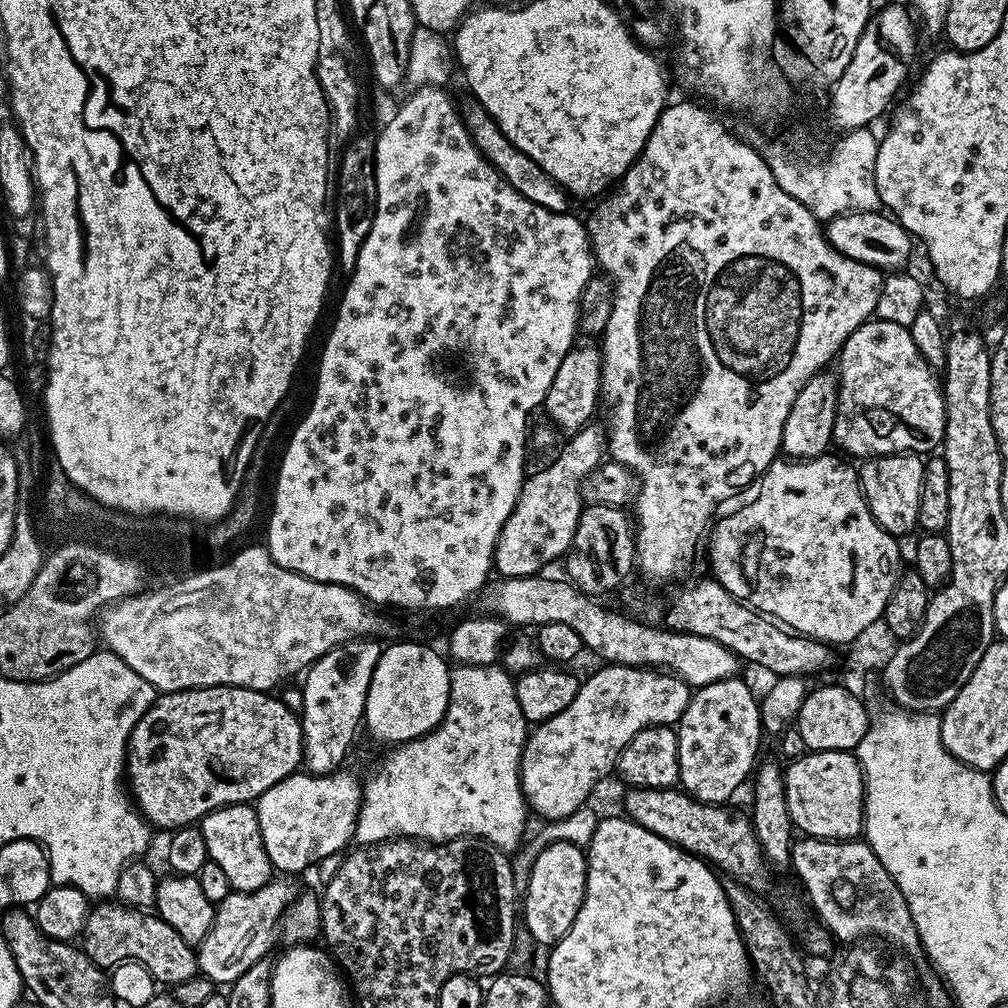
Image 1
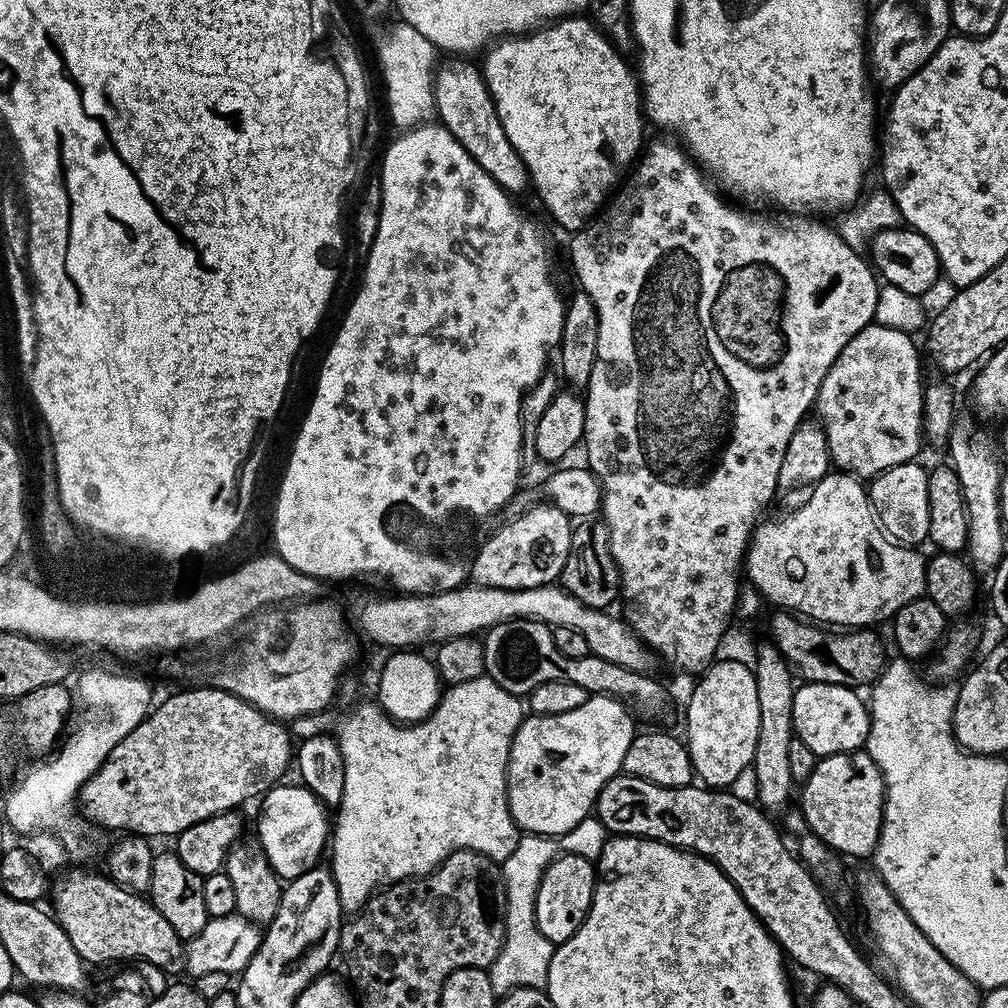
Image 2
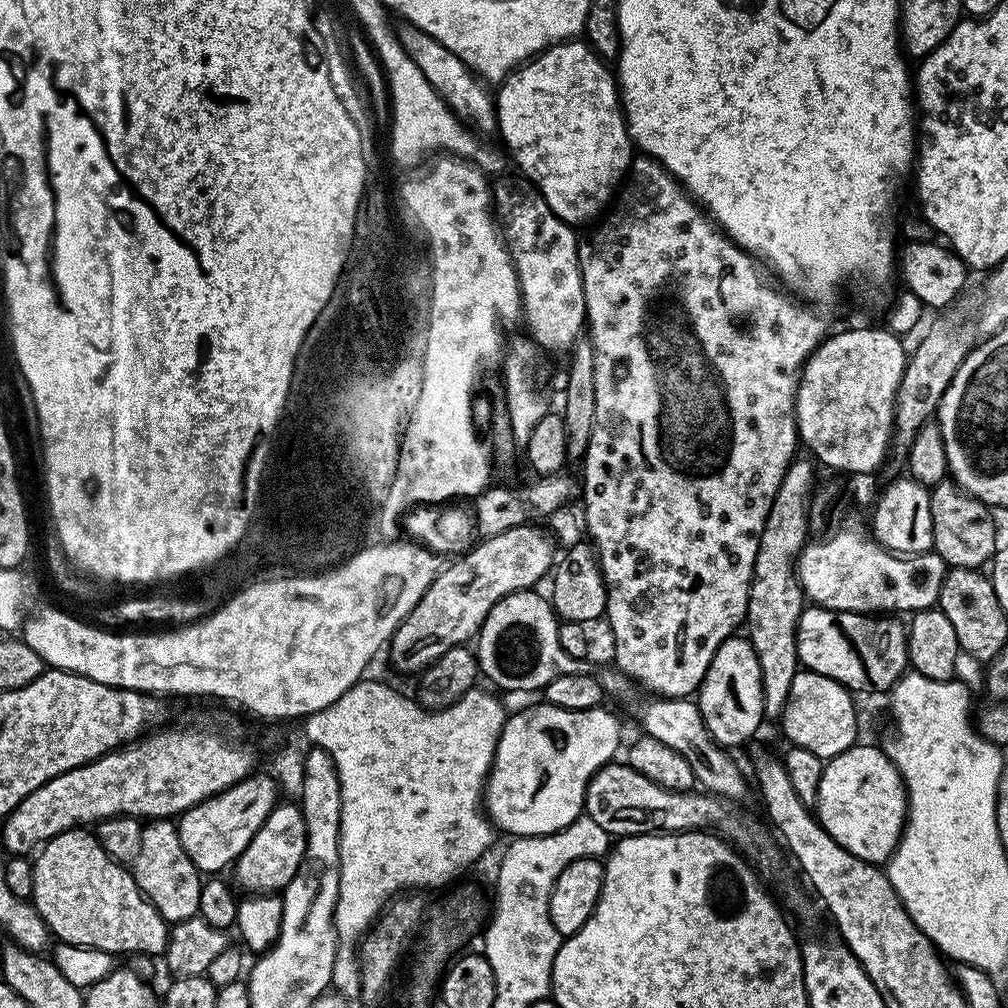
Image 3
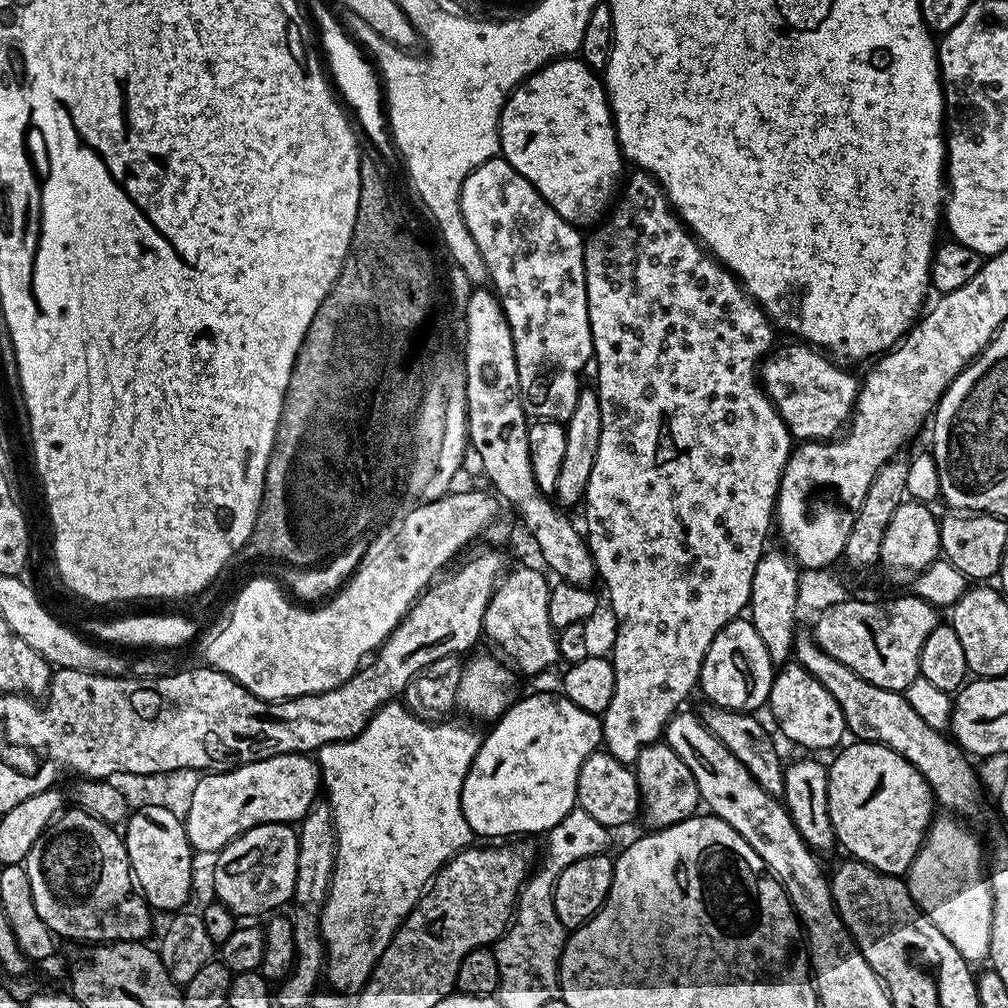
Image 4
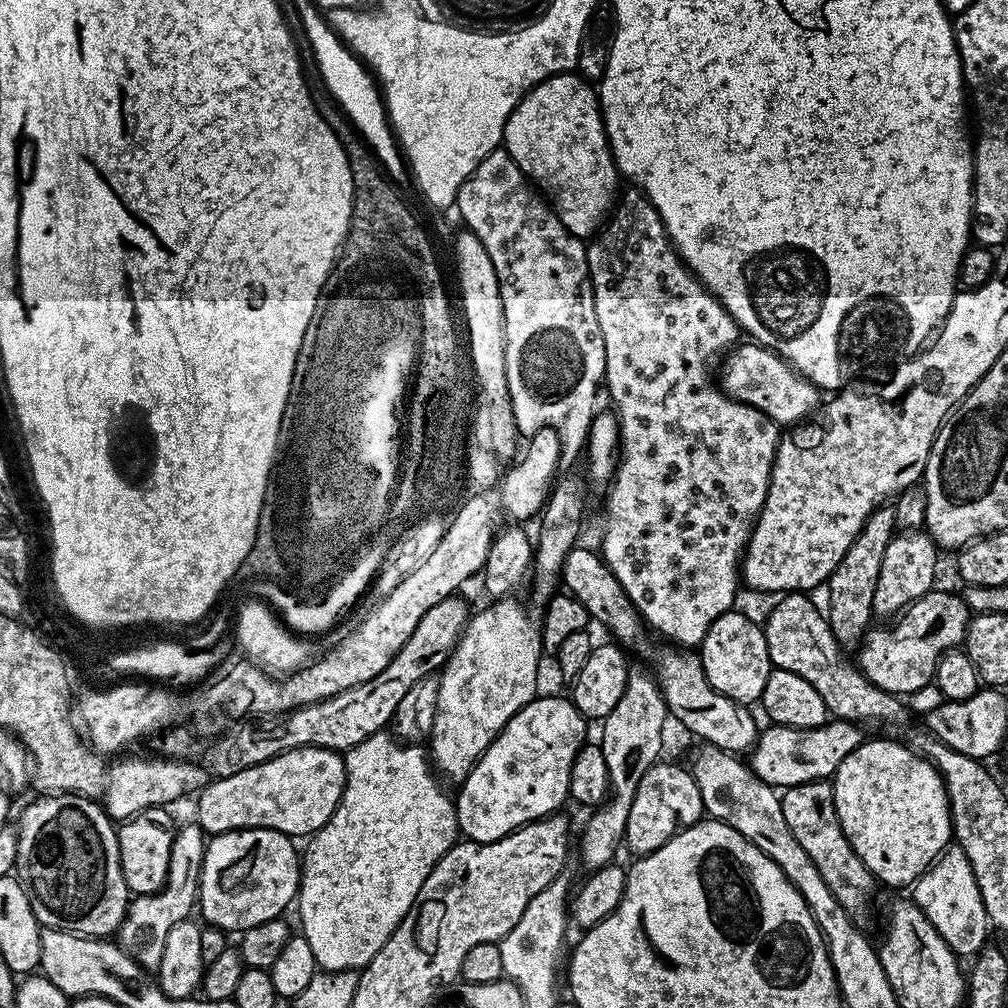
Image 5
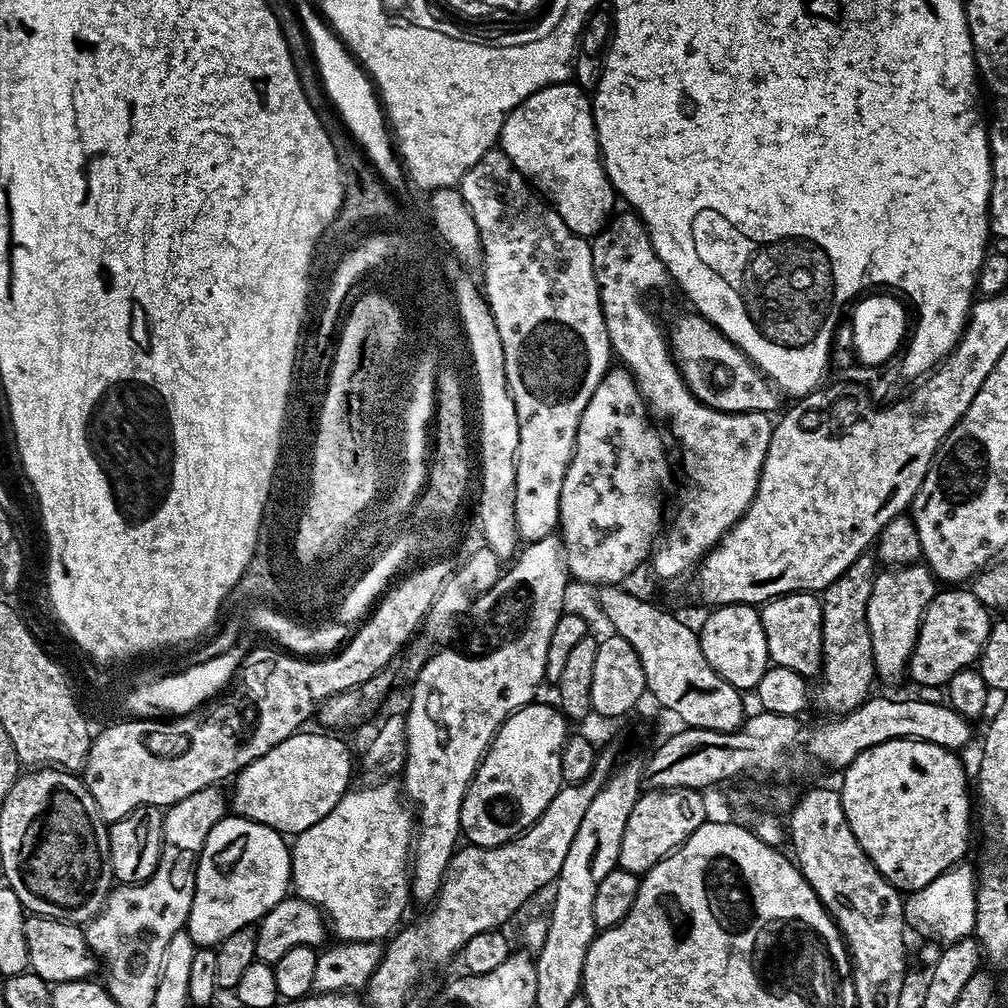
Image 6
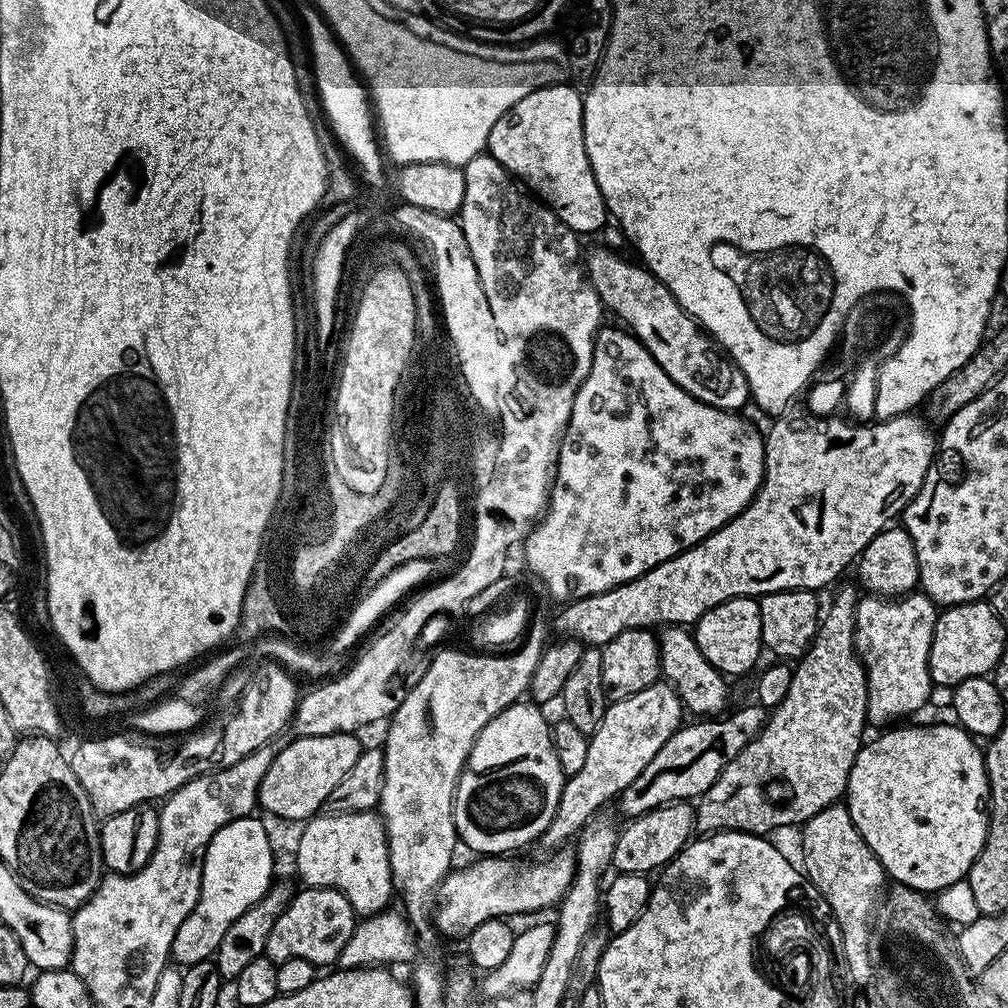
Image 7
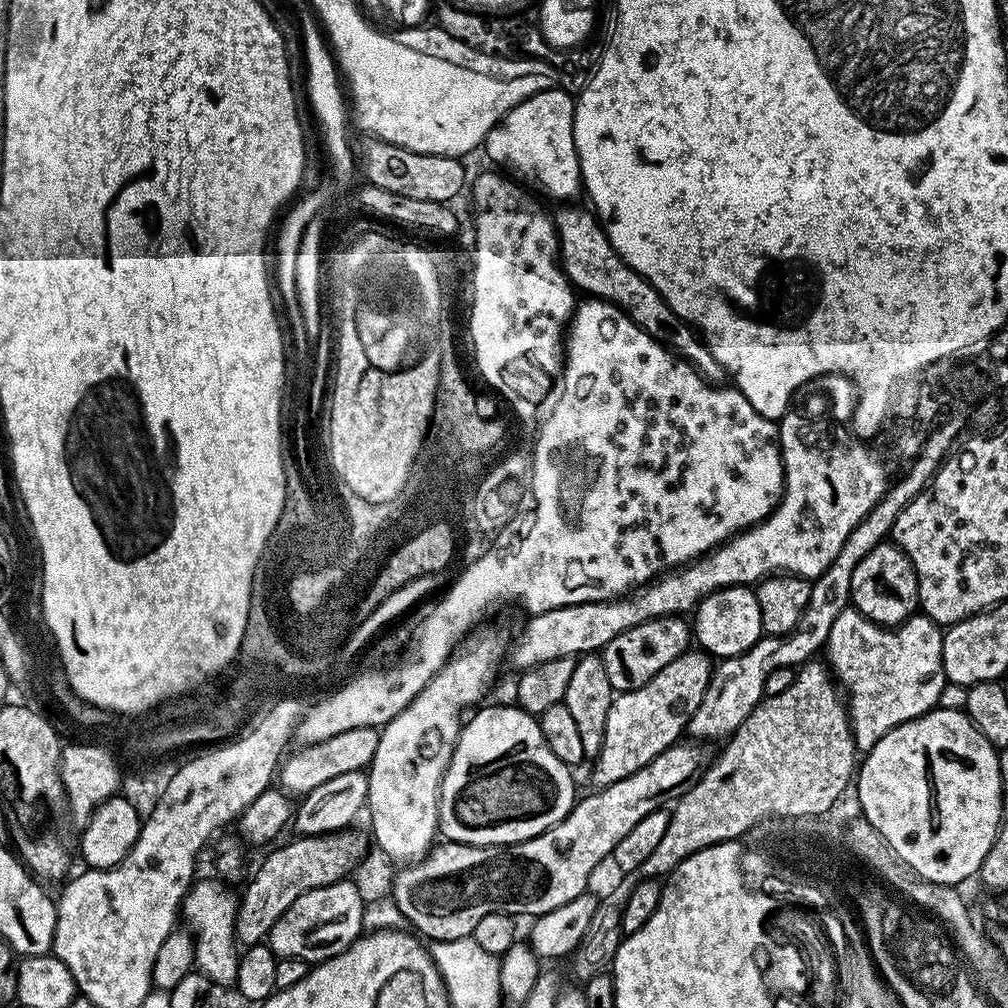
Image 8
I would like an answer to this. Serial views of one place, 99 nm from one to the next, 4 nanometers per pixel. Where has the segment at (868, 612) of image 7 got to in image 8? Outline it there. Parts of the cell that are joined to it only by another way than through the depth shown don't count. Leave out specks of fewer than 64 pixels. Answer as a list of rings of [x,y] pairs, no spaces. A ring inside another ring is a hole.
[[[851,606],[844,608],[842,614],[838,614],[834,626],[830,626],[830,638],[826,645],[826,663],[839,687],[842,689],[843,695],[846,697],[848,706],[848,720],[852,724],[852,737],[856,743],[857,749],[861,753],[867,754],[878,741],[886,734],[890,734],[890,730],[894,730],[898,726],[902,726],[906,722],[910,722],[914,718],[918,718],[922,714],[931,712],[933,708],[940,703],[940,695],[946,683],[944,679],[944,667],[942,666],[942,642],[944,641],[944,632],[941,625],[935,624],[931,618],[923,614],[912,616],[906,622],[902,622],[896,628],[884,628],[881,624],[876,624],[870,618],[866,618],[859,610]]]

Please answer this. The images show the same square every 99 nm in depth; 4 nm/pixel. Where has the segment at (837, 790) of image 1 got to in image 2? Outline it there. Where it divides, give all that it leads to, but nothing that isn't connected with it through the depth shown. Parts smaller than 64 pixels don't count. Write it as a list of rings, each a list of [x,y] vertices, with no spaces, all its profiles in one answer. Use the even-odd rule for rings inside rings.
[[[857,750],[855,752],[843,752],[842,754],[834,754],[833,756],[822,756],[817,759],[814,770],[809,774],[807,780],[803,781],[801,790],[798,792],[798,800],[800,796],[799,811],[804,813],[804,820],[808,823],[808,831],[813,832],[818,838],[822,838],[822,842],[826,842],[832,847],[832,851],[841,857],[847,856],[868,856],[871,857],[876,850],[876,843],[880,837],[880,827],[884,821],[884,776],[878,770],[878,766],[874,762],[874,758],[868,756],[867,751]]]

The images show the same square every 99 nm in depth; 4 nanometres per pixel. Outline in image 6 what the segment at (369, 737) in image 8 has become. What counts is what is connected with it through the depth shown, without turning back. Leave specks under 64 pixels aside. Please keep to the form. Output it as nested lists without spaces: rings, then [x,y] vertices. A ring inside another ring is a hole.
[[[306,731],[293,733],[268,754],[236,772],[232,796],[230,792],[230,808],[235,815],[270,826],[281,834],[295,834],[310,830],[314,822],[322,822],[338,806],[353,783],[352,752],[336,737],[339,735]]]

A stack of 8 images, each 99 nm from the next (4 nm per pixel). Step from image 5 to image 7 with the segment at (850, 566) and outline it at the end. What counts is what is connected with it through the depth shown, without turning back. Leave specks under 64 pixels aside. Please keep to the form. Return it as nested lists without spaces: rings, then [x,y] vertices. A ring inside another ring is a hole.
[[[843,584],[839,585],[841,588],[833,594],[832,601],[826,604],[826,611],[819,617],[812,645],[795,661],[786,698],[782,698],[779,706],[769,711],[759,734],[725,766],[722,774],[718,774],[714,786],[710,786],[710,790],[699,797],[695,805],[697,833],[766,834],[776,826],[803,826],[819,811],[837,803],[847,793],[850,770],[866,740],[864,728],[868,724],[868,679],[854,642],[857,585]]]

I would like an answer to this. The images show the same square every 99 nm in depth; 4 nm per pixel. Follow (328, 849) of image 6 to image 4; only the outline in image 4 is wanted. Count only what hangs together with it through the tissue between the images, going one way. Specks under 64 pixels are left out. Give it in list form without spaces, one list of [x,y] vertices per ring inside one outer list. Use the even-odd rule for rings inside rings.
[[[393,702],[376,713],[366,730],[358,734],[352,740],[343,740],[337,744],[328,744],[321,748],[318,753],[321,777],[326,781],[327,803],[332,810],[332,820],[336,824],[336,865],[332,871],[332,881],[328,887],[328,897],[324,908],[320,912],[320,936],[324,940],[324,955],[326,957],[326,980],[337,992],[349,994],[359,993],[360,989],[367,984],[372,976],[374,966],[382,958],[386,946],[396,936],[400,925],[412,912],[412,908],[424,895],[426,889],[431,885],[435,875],[456,855],[463,852],[465,848],[473,843],[474,833],[471,826],[466,822],[462,814],[460,799],[462,798],[462,782],[474,762],[482,743],[481,733],[467,728],[464,724],[448,724],[449,722],[429,722],[419,720],[413,712],[408,711],[403,703]]]

